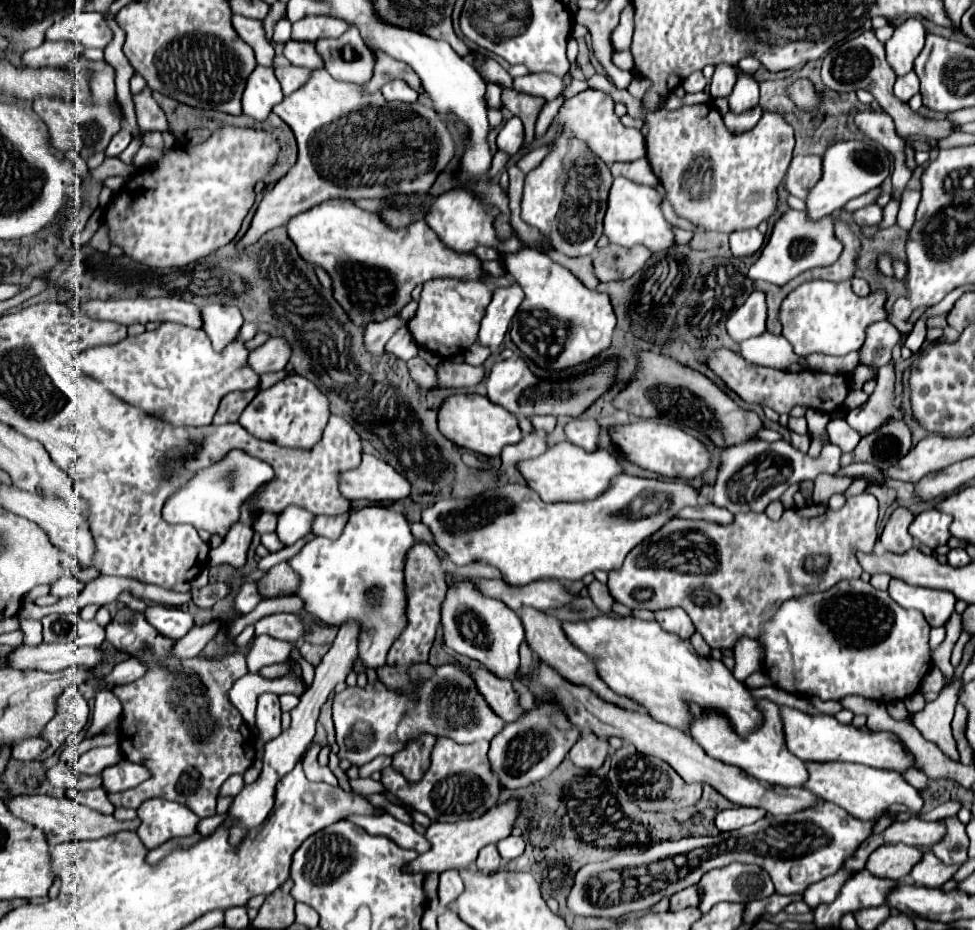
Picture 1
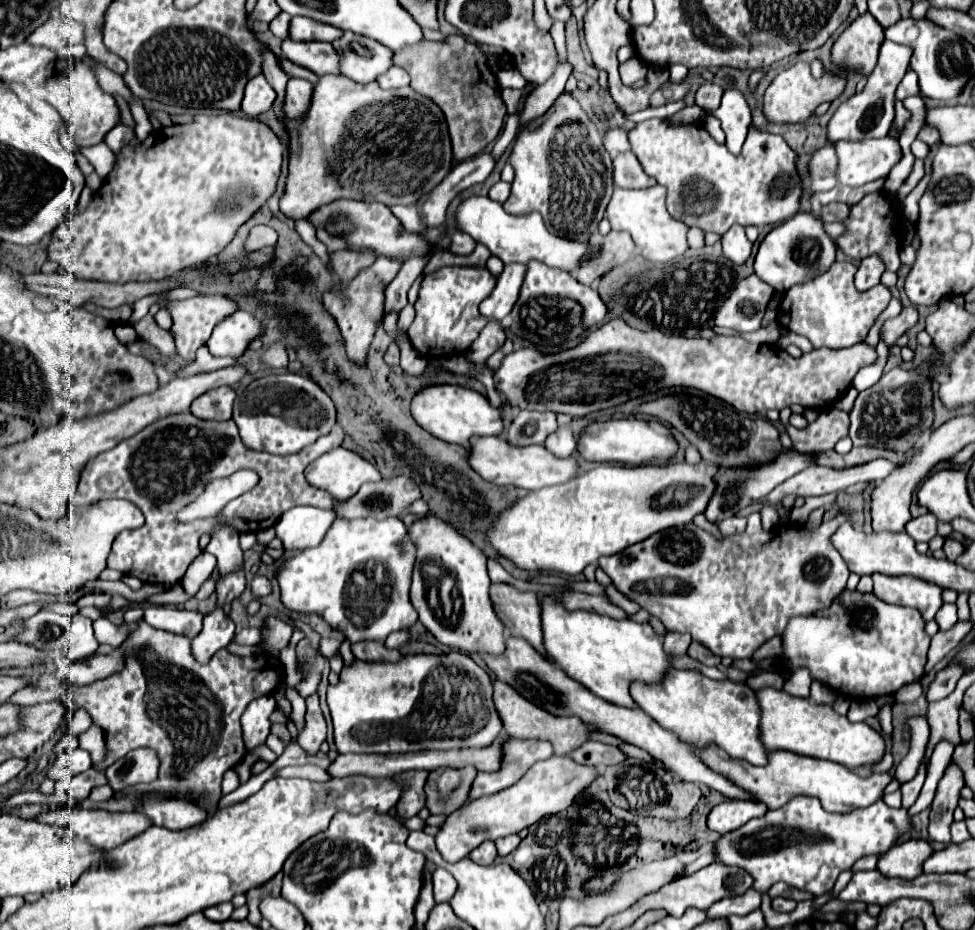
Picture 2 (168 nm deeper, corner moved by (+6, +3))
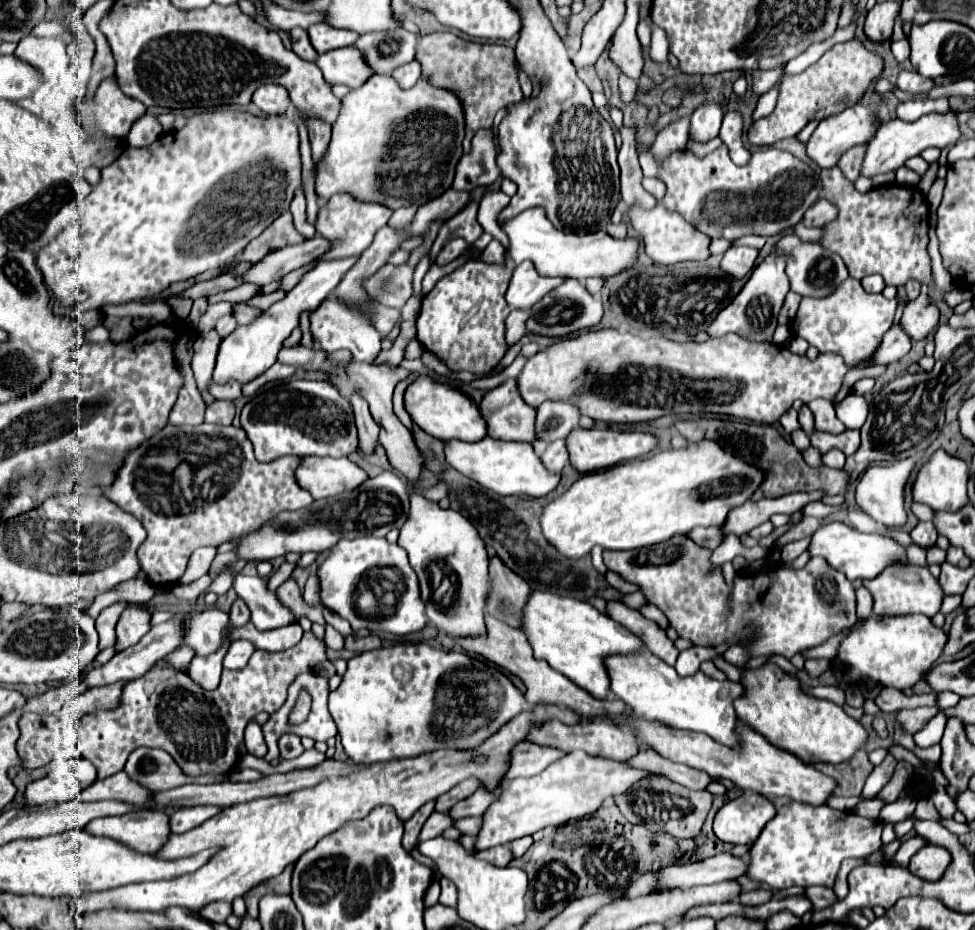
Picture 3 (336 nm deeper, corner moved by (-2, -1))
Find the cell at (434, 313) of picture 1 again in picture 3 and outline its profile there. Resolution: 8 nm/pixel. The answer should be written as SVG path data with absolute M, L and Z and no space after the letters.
M469 260L443 276L423 298L421 314L417 318L417 340L451 372L467 370L473 374L485 374L505 356L505 318L511 312L511 306L505 302L505 290L511 272L513 266Z

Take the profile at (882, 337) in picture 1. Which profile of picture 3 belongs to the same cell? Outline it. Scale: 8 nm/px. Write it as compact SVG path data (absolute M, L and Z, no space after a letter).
M922 284L921 294L905 306L901 324L911 340L923 340L935 330L937 322L939 322L939 308L935 306L935 302L931 302L927 285Z

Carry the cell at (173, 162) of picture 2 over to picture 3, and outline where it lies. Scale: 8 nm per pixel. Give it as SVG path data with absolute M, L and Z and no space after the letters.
M237 110L195 114L187 120L187 124L181 130L167 132L145 148L129 146L117 160L105 166L101 170L99 184L95 184L91 194L79 204L77 220L35 254L35 264L51 294L51 304L57 302L65 308L73 306L81 312L87 312L87 310L99 310L109 304L125 304L131 300L155 296L165 288L169 288L173 282L187 280L211 268L219 268L231 258L235 258L251 242L251 238L259 236L275 218L279 218L285 210L289 210L289 204L299 184L301 184L301 154L299 154L299 134L293 120L289 120L287 116L253 116L249 112L237 112Z

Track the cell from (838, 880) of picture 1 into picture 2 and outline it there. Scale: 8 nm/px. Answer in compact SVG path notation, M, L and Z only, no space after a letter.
M863 856L861 860L857 860L857 864L853 864L853 872L863 872L863 870L873 870L877 866L879 856Z

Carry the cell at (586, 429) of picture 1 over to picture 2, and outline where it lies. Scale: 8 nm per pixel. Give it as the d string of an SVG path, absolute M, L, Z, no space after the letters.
M559 426L547 440L545 440L545 446L549 450L553 450L553 454L557 456L571 456L575 454L575 446L577 446L577 440L573 436L573 430L569 426Z

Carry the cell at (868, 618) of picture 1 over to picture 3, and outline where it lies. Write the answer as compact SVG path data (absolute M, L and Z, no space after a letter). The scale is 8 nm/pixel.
M911 614L911 616L871 616L863 622L859 622L859 626L841 642L839 654L837 658L841 662L847 664L847 674L859 682L861 678L871 678L873 682L881 684L881 686L889 686L889 688L911 688L915 682L921 680L923 672L929 670L929 666L933 666L937 662L937 658L943 652L943 646L947 642L947 636L941 628L933 626L931 620L923 614Z

